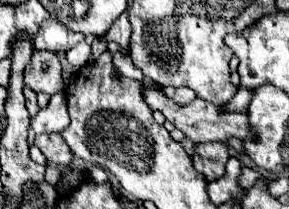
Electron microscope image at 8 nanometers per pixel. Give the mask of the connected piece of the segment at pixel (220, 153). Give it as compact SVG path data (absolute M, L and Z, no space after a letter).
M197 143L193 155L193 167L207 177L207 181L215 181L225 175L227 163L227 147L223 143Z

